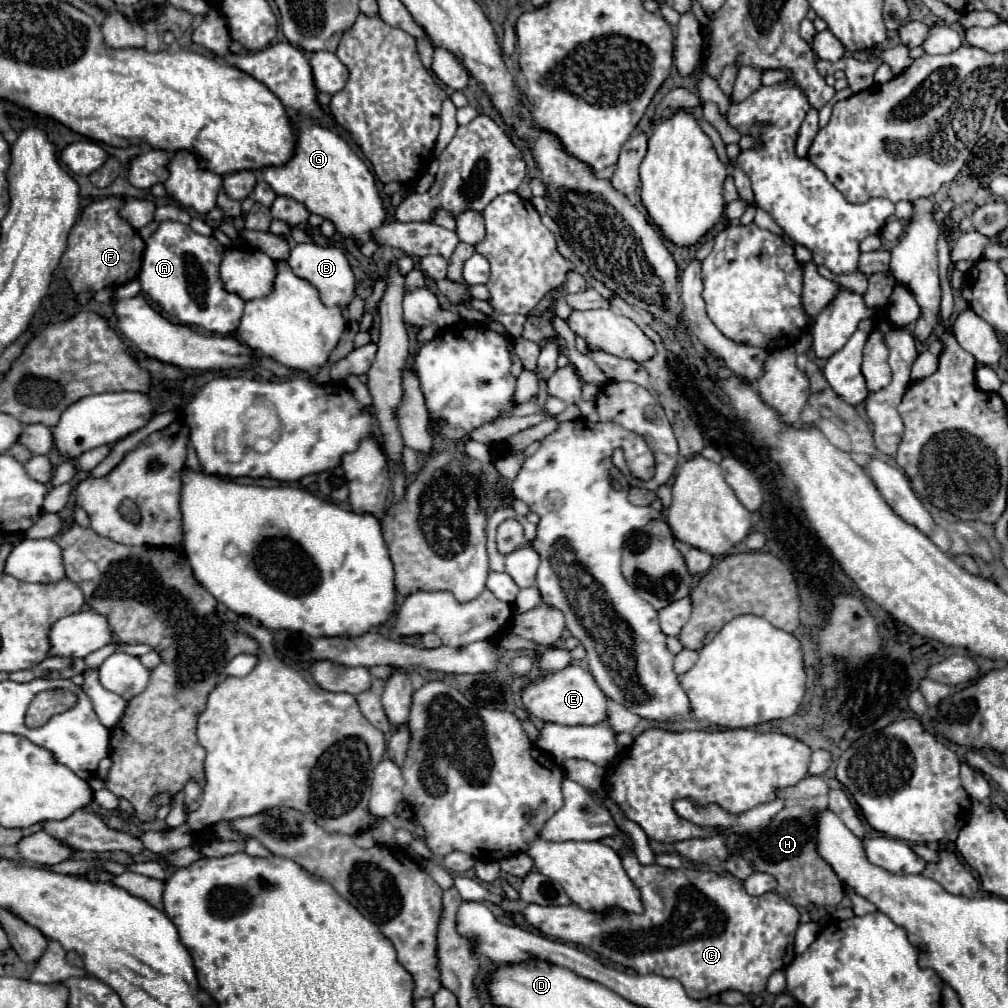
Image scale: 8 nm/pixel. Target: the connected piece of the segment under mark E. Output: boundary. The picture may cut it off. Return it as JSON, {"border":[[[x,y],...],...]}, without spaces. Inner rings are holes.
{"border":[[[569,665],[557,673],[543,675],[539,681],[525,687],[523,705],[529,715],[559,725],[597,725],[607,719],[607,697],[597,687],[591,673],[579,665]]]}

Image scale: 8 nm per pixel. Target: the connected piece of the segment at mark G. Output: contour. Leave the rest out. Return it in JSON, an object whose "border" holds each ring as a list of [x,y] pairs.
{"border":[[[297,117],[295,123],[297,123],[297,149],[295,149],[293,159],[289,163],[285,163],[283,167],[265,167],[263,169],[265,181],[271,185],[271,189],[277,195],[291,197],[291,199],[303,203],[309,213],[321,215],[323,219],[331,221],[335,225],[335,229],[345,239],[353,239],[357,247],[365,245],[367,241],[375,241],[373,231],[385,223],[387,211],[385,211],[383,199],[379,195],[379,189],[375,187],[375,177],[369,171],[369,167],[351,151],[347,141],[341,139],[337,133],[333,133],[305,117]]]}

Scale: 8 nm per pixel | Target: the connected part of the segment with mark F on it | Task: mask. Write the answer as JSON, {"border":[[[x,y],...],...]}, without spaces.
{"border":[[[121,197],[93,201],[81,211],[81,217],[69,233],[69,247],[61,257],[61,267],[79,305],[87,305],[99,289],[133,281],[141,271],[145,243],[139,237],[137,229],[133,229],[129,221],[119,215],[121,207]]]}

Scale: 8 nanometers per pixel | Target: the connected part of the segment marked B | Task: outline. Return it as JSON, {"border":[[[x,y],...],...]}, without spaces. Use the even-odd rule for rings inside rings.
{"border":[[[299,243],[297,247],[291,249],[291,257],[287,259],[287,263],[297,277],[309,281],[319,291],[323,305],[327,305],[327,307],[337,305],[341,309],[347,309],[349,303],[353,301],[355,277],[353,277],[353,271],[349,267],[347,257],[337,247],[321,247],[321,245],[313,245],[313,243]]]}

